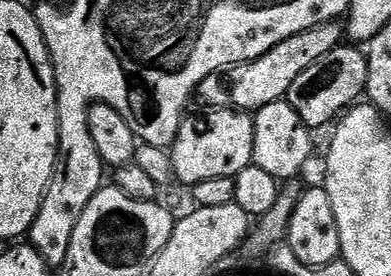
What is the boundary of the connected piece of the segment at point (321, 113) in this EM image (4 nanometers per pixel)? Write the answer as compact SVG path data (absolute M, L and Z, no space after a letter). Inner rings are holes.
M342 44L331 51L323 60L319 60L295 80L289 89L287 101L295 112L307 124L309 129L317 132L320 126L336 123L358 101L357 98L366 93L365 85L369 79L369 59L364 53L357 50L353 44ZM349 45L349 46L348 46ZM357 98L357 99L356 99Z

